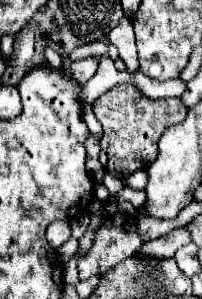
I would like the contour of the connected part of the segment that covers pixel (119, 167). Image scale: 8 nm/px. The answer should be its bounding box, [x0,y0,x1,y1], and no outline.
[94,83,186,181]

